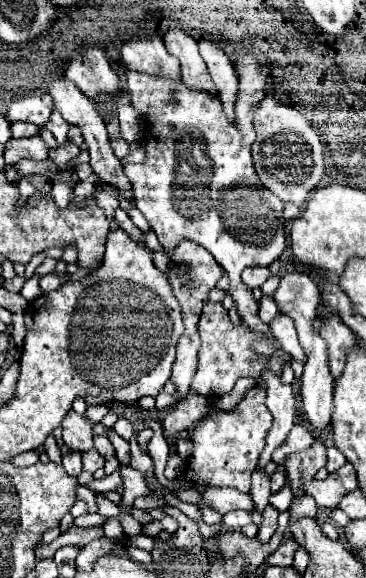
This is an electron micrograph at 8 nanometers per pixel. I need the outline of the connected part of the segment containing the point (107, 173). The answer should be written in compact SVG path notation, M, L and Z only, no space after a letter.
M58 78L54 80L50 86L48 86L48 94L54 98L54 108L62 114L62 118L68 122L68 124L76 124L82 134L84 134L84 144L88 146L88 152L90 152L90 166L94 168L94 172L98 174L98 178L106 184L112 184L116 186L122 194L128 194L132 190L132 184L128 182L128 178L124 176L122 172L122 164L120 160L114 156L112 148L110 148L110 138L108 138L108 132L106 132L106 124L102 120L102 116L96 112L92 100L88 100L80 88L76 88L70 80L64 80L64 78Z

